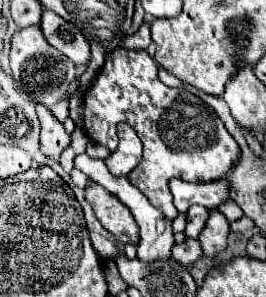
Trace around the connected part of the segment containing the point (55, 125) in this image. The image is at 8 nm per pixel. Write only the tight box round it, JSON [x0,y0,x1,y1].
[32,102,70,162]

